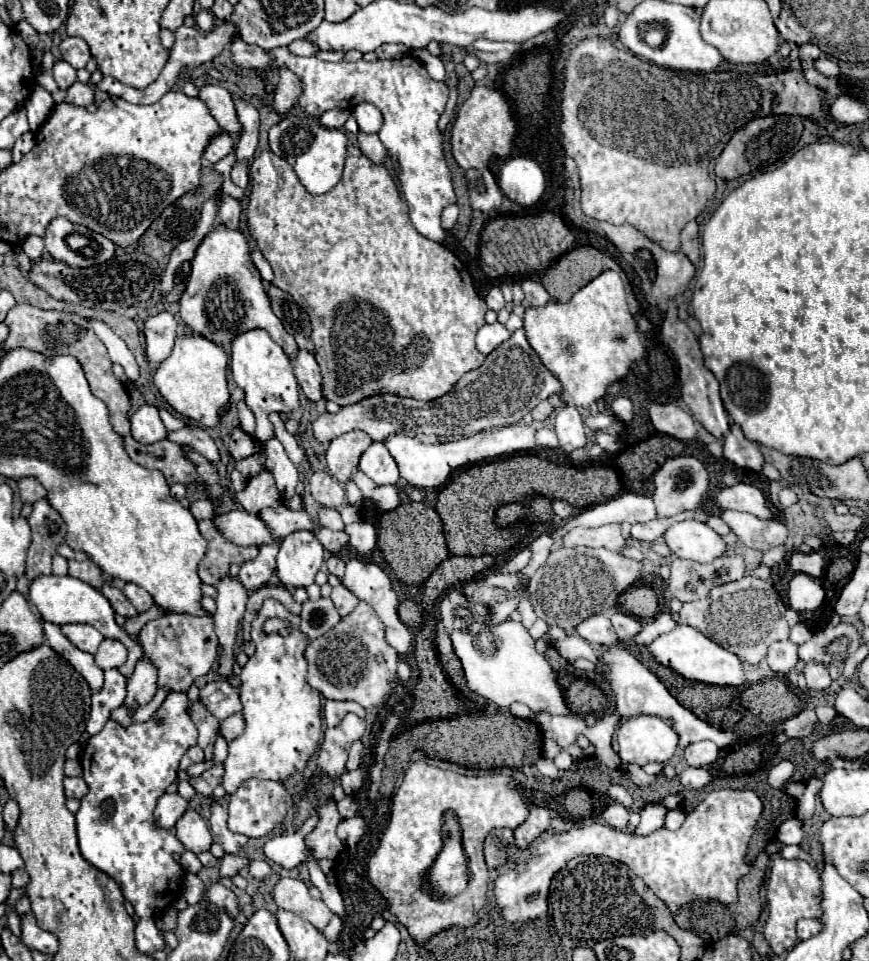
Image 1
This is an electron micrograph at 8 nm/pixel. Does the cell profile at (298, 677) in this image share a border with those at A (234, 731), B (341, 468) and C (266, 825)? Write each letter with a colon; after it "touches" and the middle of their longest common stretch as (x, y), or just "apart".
A: touches (244, 727)
B: apart
C: touches (257, 777)

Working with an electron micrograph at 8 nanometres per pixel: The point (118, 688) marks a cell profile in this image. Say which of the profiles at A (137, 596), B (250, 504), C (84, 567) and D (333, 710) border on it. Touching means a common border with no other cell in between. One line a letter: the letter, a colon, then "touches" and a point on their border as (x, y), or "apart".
A: apart
B: apart
C: apart
D: apart

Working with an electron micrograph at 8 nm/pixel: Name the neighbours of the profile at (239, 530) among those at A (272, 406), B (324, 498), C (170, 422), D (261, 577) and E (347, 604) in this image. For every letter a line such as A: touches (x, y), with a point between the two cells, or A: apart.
A: apart
B: apart
C: apart
D: touches (267, 544)
E: apart

